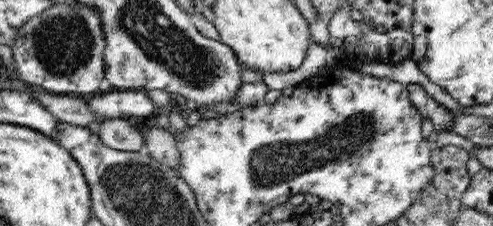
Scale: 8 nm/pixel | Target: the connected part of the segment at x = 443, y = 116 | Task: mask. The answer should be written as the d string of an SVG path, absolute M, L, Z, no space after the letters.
M407 83L406 90L410 101L419 110L423 118L430 119L436 132L441 132L448 125L448 122L453 118L453 114L447 107L436 102L436 99L429 97L425 89L419 83Z

